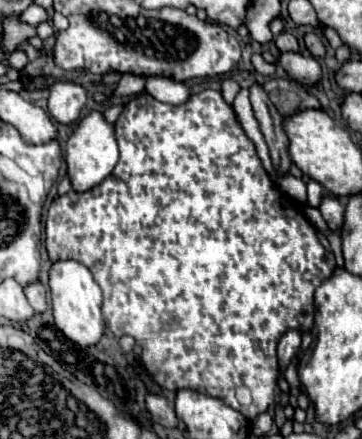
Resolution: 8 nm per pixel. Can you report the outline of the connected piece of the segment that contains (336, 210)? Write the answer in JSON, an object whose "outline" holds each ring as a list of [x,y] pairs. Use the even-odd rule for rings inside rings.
{"outline":[[[325,196],[325,198],[321,200],[321,204],[319,204],[319,212],[321,212],[321,216],[325,218],[325,222],[329,224],[331,230],[339,230],[339,228],[341,228],[345,208],[343,208],[343,204],[341,204],[337,198]]]}

